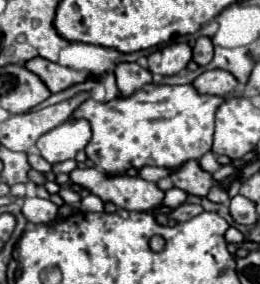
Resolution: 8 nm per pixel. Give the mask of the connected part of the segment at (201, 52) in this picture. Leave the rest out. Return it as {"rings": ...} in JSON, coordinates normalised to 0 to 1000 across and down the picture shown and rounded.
{"rings":[[[758,134],[758,155],[742,169],[742,211],[765,232],[796,232],[819,211],[819,148],[812,148],[812,134]]]}

